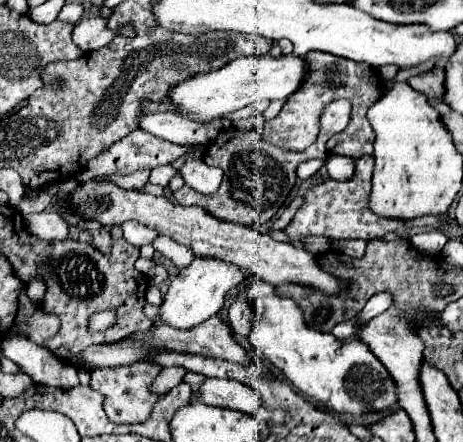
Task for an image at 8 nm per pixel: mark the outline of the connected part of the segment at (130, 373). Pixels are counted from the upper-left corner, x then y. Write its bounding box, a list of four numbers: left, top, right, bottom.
[91,363,161,423]

